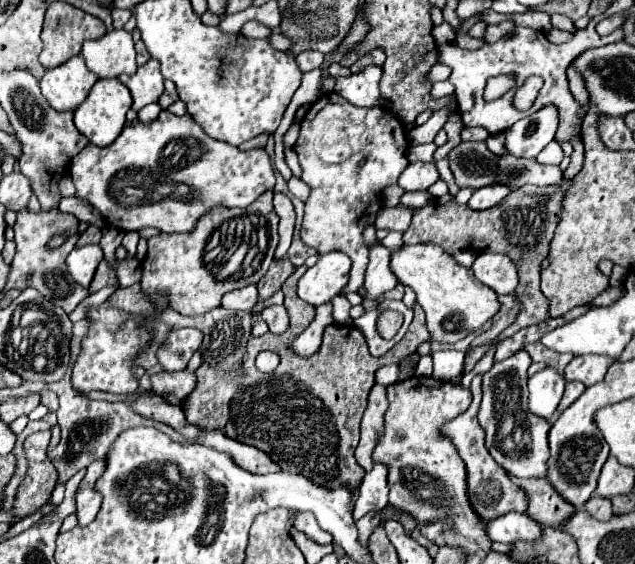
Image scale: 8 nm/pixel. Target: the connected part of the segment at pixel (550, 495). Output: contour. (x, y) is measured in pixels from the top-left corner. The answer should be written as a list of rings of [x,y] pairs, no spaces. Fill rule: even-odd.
[[[508,475],[518,487],[522,485],[522,489],[528,493],[530,497],[530,505],[528,505],[528,515],[542,523],[542,525],[550,525],[550,527],[558,527],[562,525],[562,521],[566,521],[566,517],[570,517],[570,513],[576,513],[576,507],[570,505],[564,497],[558,495],[556,489],[552,489],[550,481],[546,479],[518,479]]]

